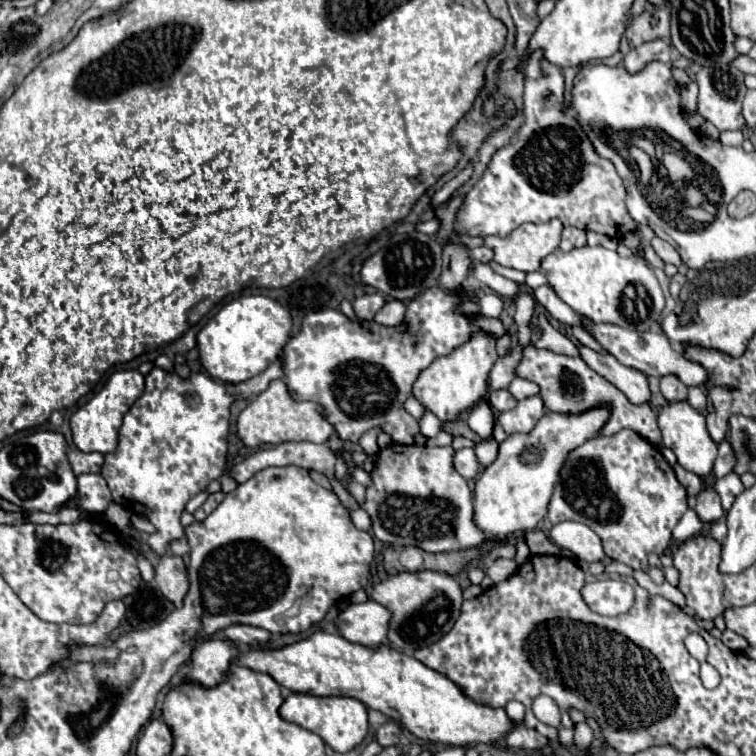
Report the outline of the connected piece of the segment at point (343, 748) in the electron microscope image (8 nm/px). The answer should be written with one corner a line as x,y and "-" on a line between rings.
291,693
279,707
279,715
307,731
319,735
337,753
347,753
367,737
367,709
351,697
315,697
309,693

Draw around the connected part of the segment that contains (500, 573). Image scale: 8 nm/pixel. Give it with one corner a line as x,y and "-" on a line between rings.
497,559
497,561
493,561
489,565
487,575
493,579
493,583
499,583
499,581
511,577
515,571
517,571
517,563
515,561
511,561
511,559

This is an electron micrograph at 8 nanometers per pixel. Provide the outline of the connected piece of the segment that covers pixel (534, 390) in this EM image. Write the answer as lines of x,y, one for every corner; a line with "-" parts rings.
515,377
509,385
509,391
515,399
525,399
525,397
533,397
533,395
539,395
539,385
533,383
533,381
527,381
527,379
521,379
521,377

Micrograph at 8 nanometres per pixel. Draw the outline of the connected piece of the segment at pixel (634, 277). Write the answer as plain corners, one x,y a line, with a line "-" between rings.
581,247
569,253
551,253
543,263
549,285
579,315
595,319
595,323
615,323
637,331
659,331
659,317
665,297
659,281
647,261
639,255
627,259
605,247

